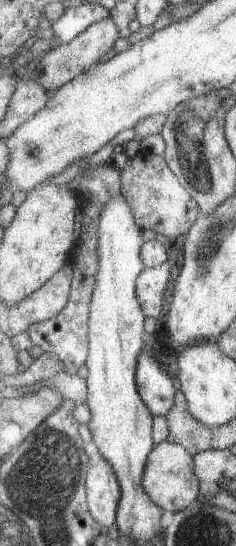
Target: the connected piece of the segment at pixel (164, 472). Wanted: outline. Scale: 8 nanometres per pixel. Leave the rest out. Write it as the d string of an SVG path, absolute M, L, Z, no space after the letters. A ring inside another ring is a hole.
M171 440L156 443L149 454L148 466L145 467L145 491L165 509L169 516L187 509L200 494L200 479L197 477L194 456L181 443Z

